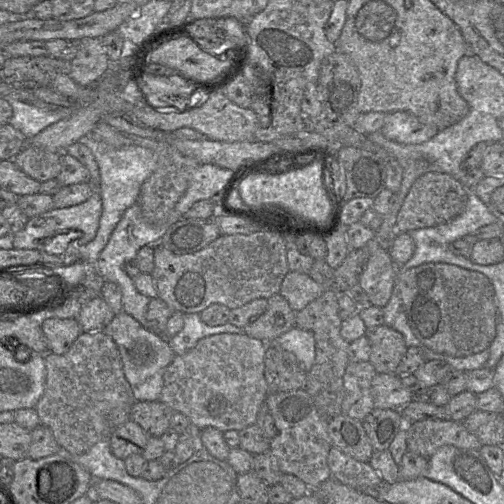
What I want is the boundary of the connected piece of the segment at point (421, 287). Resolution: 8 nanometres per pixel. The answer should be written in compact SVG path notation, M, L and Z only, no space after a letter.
M440 262L423 263L409 269L397 267L396 290L412 332L436 353L467 357L489 348L495 338L495 291L491 281L481 272Z

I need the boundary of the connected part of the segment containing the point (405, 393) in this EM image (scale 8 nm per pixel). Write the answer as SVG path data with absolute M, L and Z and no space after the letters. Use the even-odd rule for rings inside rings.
M377 373L372 381L375 408L401 410L414 398L414 393L403 386L396 374Z

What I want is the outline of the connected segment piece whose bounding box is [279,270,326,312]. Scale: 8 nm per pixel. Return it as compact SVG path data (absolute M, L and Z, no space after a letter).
M290 270L285 276L279 294L298 312L320 297L326 289L308 274Z

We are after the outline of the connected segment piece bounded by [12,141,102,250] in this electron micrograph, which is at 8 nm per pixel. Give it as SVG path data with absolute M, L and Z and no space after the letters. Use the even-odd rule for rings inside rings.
M80 141L68 146L64 152L75 157L88 169L90 173L90 181L88 183L93 186L93 194L87 201L78 205L54 208L48 212L29 218L25 227L12 236L13 248L39 250L39 246L42 244L46 245L54 239L66 238L66 235L62 234L67 234L67 236L71 236L72 239L75 239L75 243L78 244L79 247L85 246L95 238L102 214L99 166L90 148Z

